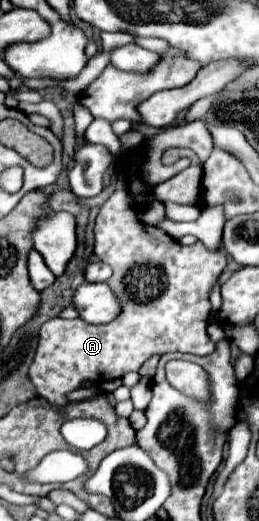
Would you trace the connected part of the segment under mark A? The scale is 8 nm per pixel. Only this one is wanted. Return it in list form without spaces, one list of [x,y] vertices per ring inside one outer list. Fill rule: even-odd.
[[[125,174],[117,176],[115,192],[101,206],[93,232],[95,254],[105,264],[111,264],[113,276],[107,284],[119,294],[123,310],[109,324],[53,318],[41,326],[29,378],[37,394],[57,406],[67,404],[65,394],[79,388],[81,382],[103,382],[137,372],[153,354],[189,352],[205,356],[215,350],[215,342],[207,336],[211,314],[209,292],[227,264],[223,248],[209,250],[203,242],[181,246],[163,230],[143,224],[129,202]]]

